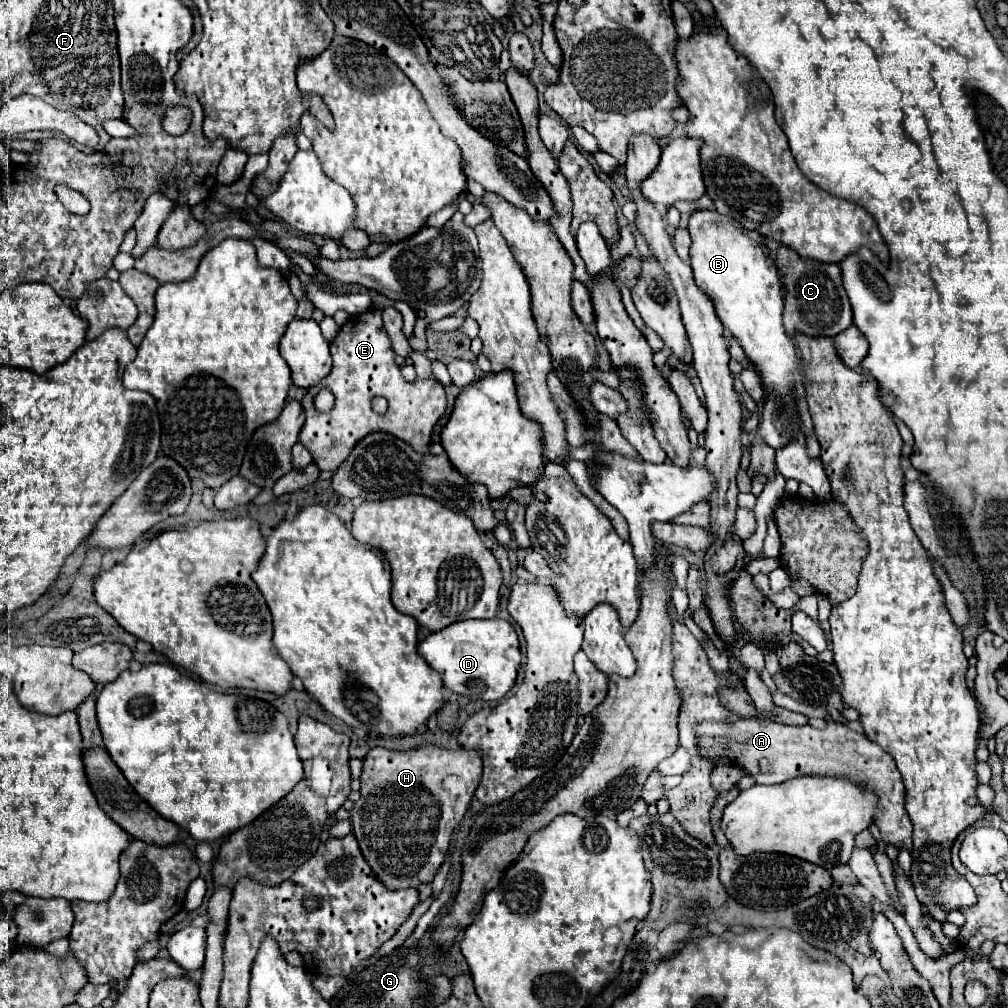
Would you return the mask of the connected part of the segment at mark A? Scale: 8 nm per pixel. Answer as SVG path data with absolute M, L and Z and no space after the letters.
M739 719L733 721L701 721L693 727L697 735L699 755L705 759L729 759L729 763L741 767L745 775L751 775L755 783L773 785L801 775L817 777L841 777L855 781L863 789L871 789L877 795L875 825L879 827L881 841L893 843L899 849L911 849L911 819L905 811L905 785L895 759L883 751L877 743L869 741L863 733L851 731L839 723L827 723L825 729L815 727L789 727L769 719Z

